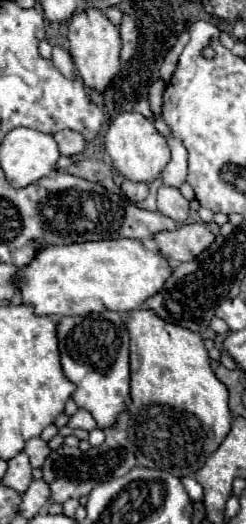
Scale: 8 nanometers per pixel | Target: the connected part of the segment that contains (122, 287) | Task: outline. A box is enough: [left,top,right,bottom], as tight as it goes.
[19,239,173,315]

